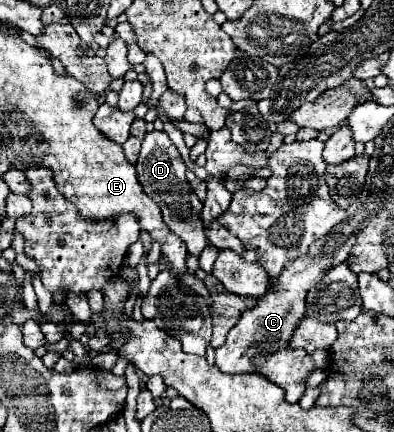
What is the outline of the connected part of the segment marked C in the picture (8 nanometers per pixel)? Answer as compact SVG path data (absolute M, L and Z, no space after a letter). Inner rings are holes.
M349 237L347 241L343 241L341 245L337 245L333 249L327 249L327 247L323 247L323 245L319 245L315 241L315 245L311 245L305 255L285 263L281 275L277 279L273 279L273 285L267 291L267 295L259 297L255 307L247 309L241 315L237 325L229 331L227 341L221 347L215 349L217 367L221 371L227 371L227 373L255 371L253 357L257 357L257 355L273 355L273 353L277 353L281 349L289 349L289 341L291 341L299 321L305 317L305 297L307 297L307 291L311 287L315 287L319 283L319 279L333 265L339 265L339 263L343 263L343 259L347 259L353 241L355 239ZM333 255L335 255L335 263L333 263Z

